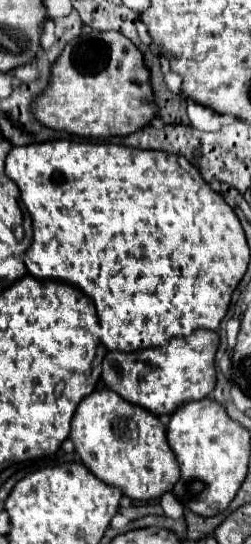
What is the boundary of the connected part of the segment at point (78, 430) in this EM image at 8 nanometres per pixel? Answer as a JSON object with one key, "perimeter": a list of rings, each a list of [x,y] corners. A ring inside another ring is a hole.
{"perimeter":[[[110,389],[90,393],[72,417],[70,439],[80,463],[106,485],[118,487],[132,501],[152,501],[168,493],[180,477],[176,457],[166,441],[166,427],[150,411],[132,405]]]}

